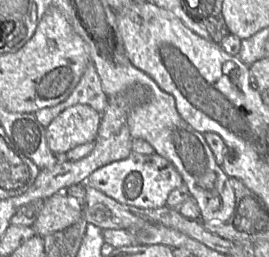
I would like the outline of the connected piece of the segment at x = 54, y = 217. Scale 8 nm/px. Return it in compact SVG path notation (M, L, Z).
M57 193L45 200L33 229L45 237L72 226L82 219L82 209L65 193Z

